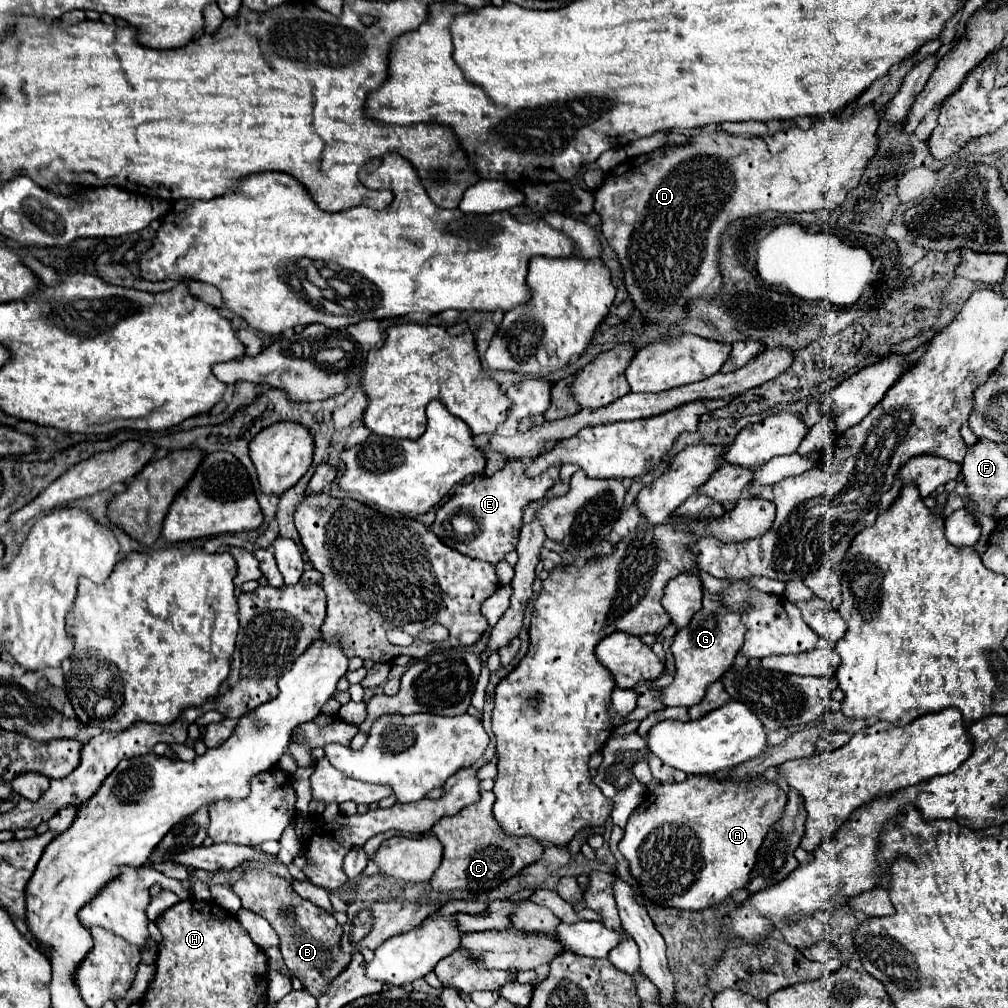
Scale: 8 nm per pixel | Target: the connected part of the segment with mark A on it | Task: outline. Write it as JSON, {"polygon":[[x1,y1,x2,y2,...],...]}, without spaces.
{"polygon":[[688,776,686,782,674,782,674,784,660,784,656,786,656,790,652,790,650,794,646,794,646,798,642,800,642,804,630,814,628,818,628,824,624,828,624,838,620,840,618,848,622,852,622,856,628,860,628,866,630,866,630,874,632,878,638,882,638,888,642,892,642,896,656,904,656,906,662,906,662,908,676,908,676,910,682,910,682,912,696,912,696,910,704,910,704,908,710,908,710,906,718,906,722,902,726,902,732,892,740,890,740,888,746,888,748,886,748,878,750,878,750,872,752,872,752,866,756,864,756,854,770,830,772,824,776,824,776,820,780,820,780,814,786,806,786,794,784,790,776,784,776,782,768,782,768,780,750,780,750,782,744,782,744,784,734,784,730,780,712,780,712,776]]}

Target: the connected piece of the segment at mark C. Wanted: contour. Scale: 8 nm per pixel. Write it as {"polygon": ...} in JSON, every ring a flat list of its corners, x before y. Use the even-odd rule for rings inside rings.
{"polygon":[[482,790,482,798,466,806,454,816,444,816,432,826,430,834,436,836,444,848,442,864,434,872,430,886,438,892,472,892,474,896,484,896,500,882,516,876,526,866,538,862,542,858,542,846,534,838,516,838,502,834,500,826,496,824,492,816,492,804,494,804,494,792]]}

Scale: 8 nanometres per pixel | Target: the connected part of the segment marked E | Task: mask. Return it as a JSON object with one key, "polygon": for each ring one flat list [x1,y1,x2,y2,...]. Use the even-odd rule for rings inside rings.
{"polygon":[[504,466,492,476,474,476,472,482,462,484,456,490,456,494,438,508,436,520,430,526,430,530,440,538,442,544,458,550,460,554,490,564,498,564,516,546,526,504,544,498,556,480,558,480,558,468,552,468,538,478,526,478,522,468,508,468,508,466],[458,516,460,520,468,520,470,526,468,532,456,528,454,520]]}

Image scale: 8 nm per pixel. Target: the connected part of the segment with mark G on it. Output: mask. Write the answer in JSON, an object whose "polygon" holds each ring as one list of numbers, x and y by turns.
{"polygon":[[704,590,704,604,702,610,698,610,690,624,676,632,672,642,672,654,676,664,674,682,660,690,658,698,664,706,694,706,700,704,708,684,722,678,722,674,732,666,736,654,742,648,746,628,740,622,740,616,734,612,728,612,724,606,718,604,718,598]]}

